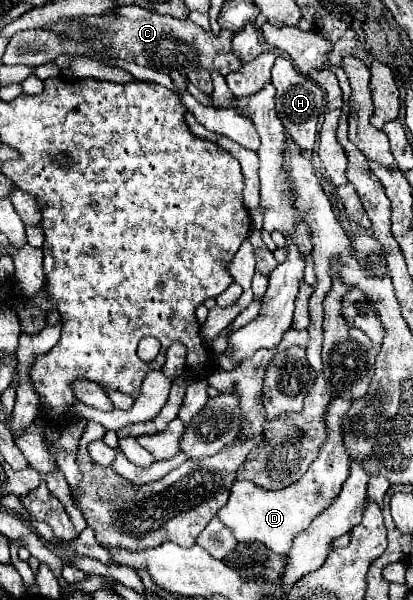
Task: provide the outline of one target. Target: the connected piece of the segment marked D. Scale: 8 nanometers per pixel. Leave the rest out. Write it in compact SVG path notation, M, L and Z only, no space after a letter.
M342 397L332 399L332 405L328 405L324 413L328 437L320 447L318 457L314 459L314 463L308 467L306 475L300 481L280 491L264 491L262 487L256 487L252 481L236 481L232 485L230 499L218 511L218 515L232 529L232 533L240 543L260 541L270 551L286 555L292 545L292 539L300 531L304 531L312 523L312 519L316 519L328 505L332 505L332 501L340 493L342 483L350 475L350 457L348 451L344 449L342 431L340 431L340 417L350 409L350 405L352 401Z

